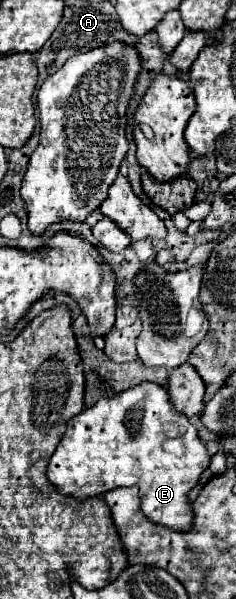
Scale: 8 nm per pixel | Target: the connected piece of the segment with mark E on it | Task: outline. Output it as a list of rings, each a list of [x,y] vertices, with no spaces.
[[[143,382],[113,398],[101,398],[83,414],[73,416],[49,458],[47,478],[61,494],[79,500],[101,496],[119,486],[137,486],[145,516],[173,530],[189,530],[193,512],[187,494],[209,466],[209,460],[197,428],[173,408],[169,392],[155,382]]]

